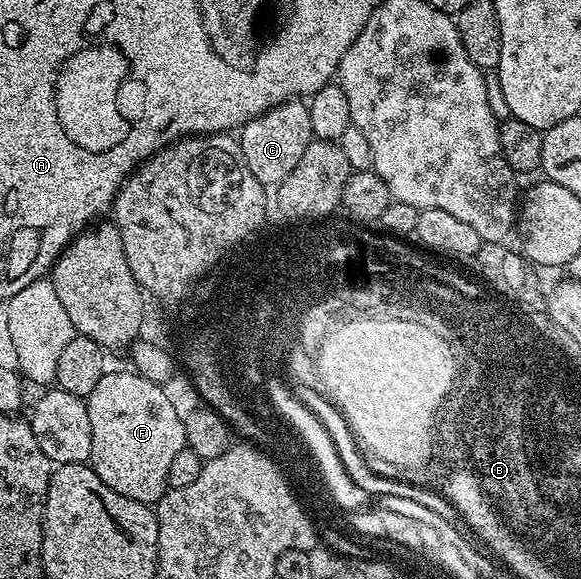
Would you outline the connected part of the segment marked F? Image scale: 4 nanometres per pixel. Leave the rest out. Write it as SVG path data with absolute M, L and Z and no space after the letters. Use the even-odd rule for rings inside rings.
M126 369L104 372L101 380L97 380L97 388L93 388L85 400L89 408L89 425L93 428L93 452L89 465L101 480L105 480L105 484L109 484L109 488L113 488L113 492L121 492L121 496L129 496L129 500L155 504L169 489L167 477L173 456L177 456L187 444L183 414L171 403L160 383L145 380L134 369Z

